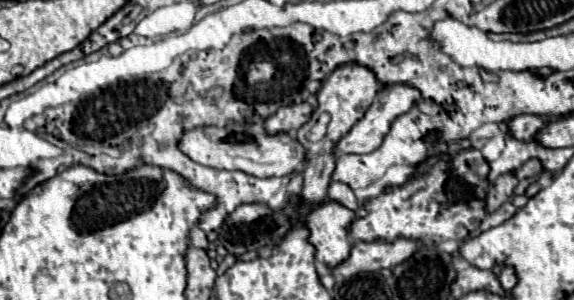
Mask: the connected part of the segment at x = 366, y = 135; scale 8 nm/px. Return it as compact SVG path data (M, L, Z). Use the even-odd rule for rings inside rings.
M388 85L382 89L382 99L374 99L366 115L336 143L334 155L342 153L370 153L380 147L390 123L406 113L420 93L408 85Z

